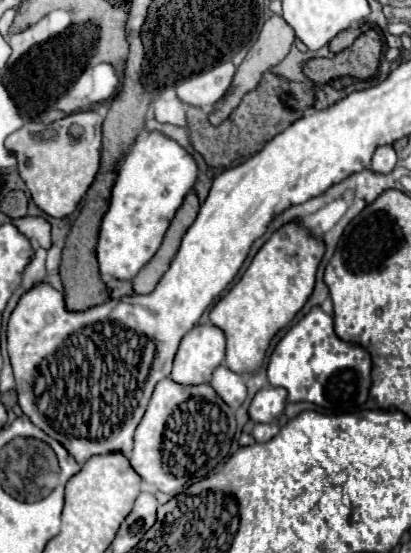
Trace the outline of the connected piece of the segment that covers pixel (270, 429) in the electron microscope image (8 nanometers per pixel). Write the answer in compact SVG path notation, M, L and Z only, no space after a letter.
M268 422L268 424L256 424L252 430L252 436L256 442L268 442L272 436L276 436L280 430L280 426L276 422Z

